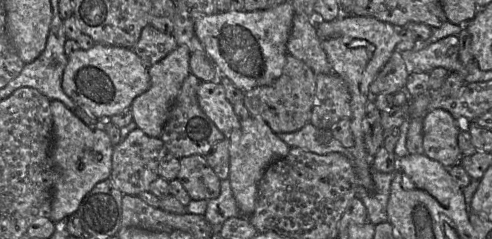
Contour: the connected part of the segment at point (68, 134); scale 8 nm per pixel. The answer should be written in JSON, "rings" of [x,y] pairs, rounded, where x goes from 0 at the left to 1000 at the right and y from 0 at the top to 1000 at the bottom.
{"rings":[[[104,418],[108,577],[102,623],[110,707],[112,803],[102,912],[110,929],[154,891],[169,828],[189,782],[224,745],[232,607],[205,531],[183,531],[163,502],[124,423]]]}

